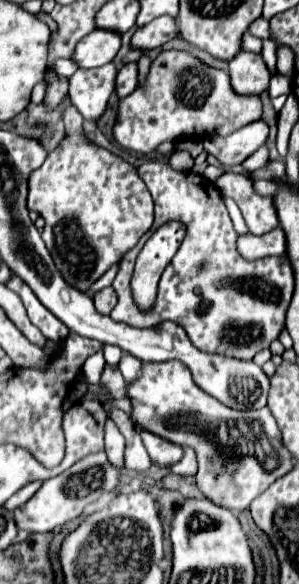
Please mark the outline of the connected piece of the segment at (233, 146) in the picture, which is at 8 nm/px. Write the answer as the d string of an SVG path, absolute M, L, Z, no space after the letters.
M263 120L251 122L231 136L209 136L203 140L203 148L207 154L213 154L223 166L241 164L249 158L259 146L267 142L269 126Z

